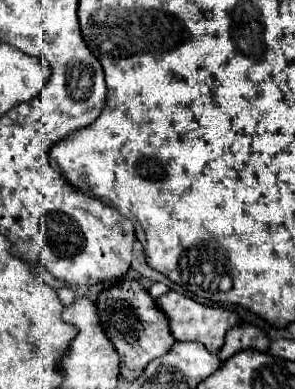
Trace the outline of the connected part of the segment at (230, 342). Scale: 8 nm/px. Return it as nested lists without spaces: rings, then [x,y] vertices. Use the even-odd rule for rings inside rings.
[[[239,324],[239,326],[231,328],[231,332],[227,332],[219,358],[227,360],[235,352],[247,350],[247,348],[253,348],[253,350],[257,348],[259,352],[267,352],[267,346],[269,346],[269,336],[261,328],[257,328],[253,324]]]

